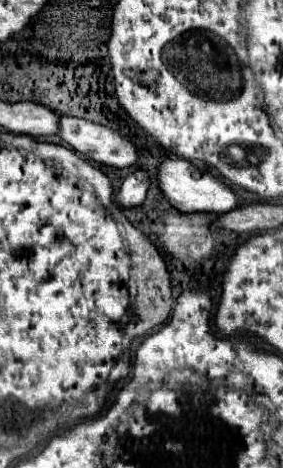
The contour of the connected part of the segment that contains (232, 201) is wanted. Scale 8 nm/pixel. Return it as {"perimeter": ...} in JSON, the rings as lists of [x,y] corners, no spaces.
{"perimeter":[[[165,160],[157,168],[157,180],[159,180],[159,190],[167,198],[167,202],[177,208],[179,212],[229,212],[237,206],[237,196],[217,178],[211,174],[203,174],[195,164],[187,160]]]}

